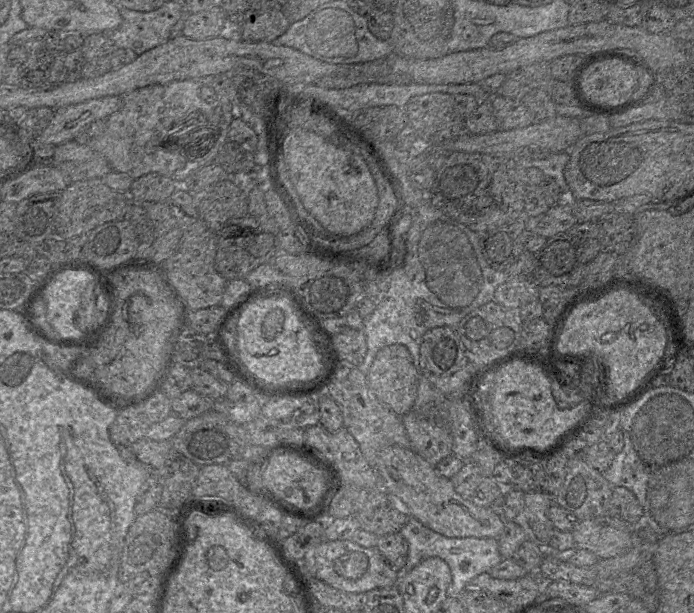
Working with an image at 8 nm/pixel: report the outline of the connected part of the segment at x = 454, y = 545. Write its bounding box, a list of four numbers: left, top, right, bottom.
[399,516,502,596]

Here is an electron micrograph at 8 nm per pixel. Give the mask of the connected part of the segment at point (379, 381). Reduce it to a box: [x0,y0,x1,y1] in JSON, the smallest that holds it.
[366,344,420,416]

